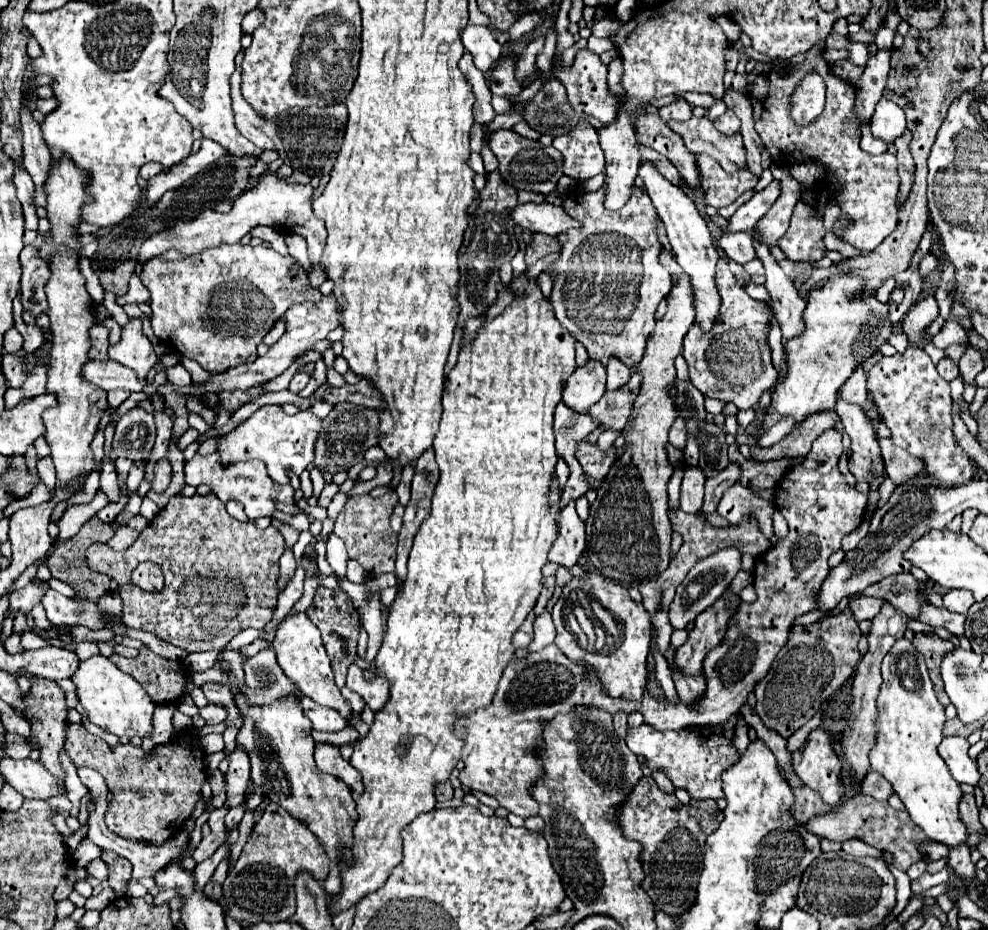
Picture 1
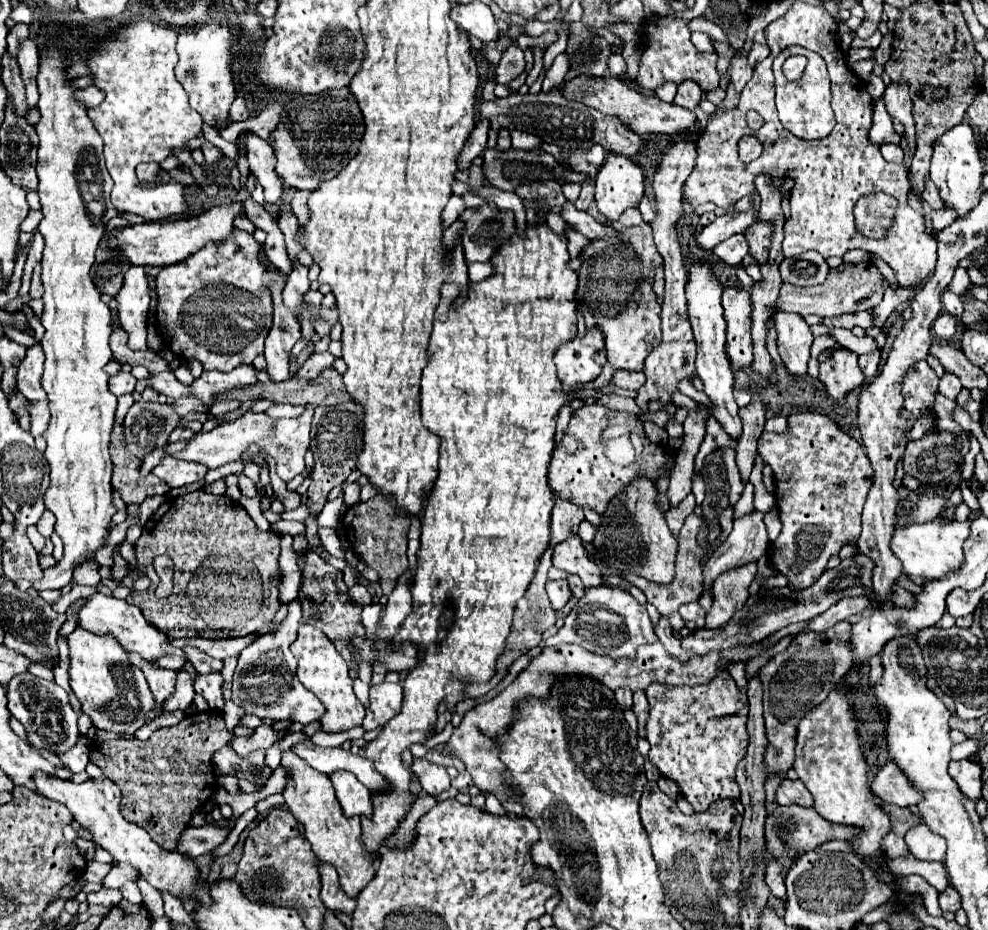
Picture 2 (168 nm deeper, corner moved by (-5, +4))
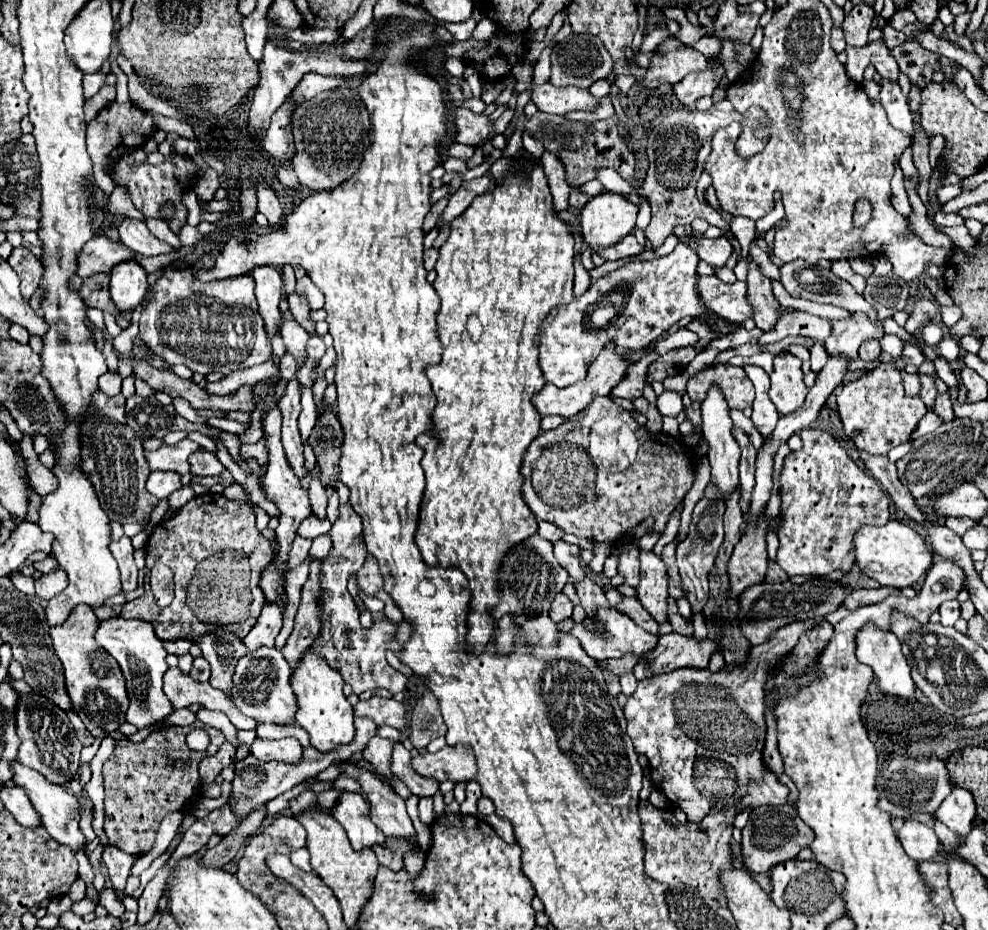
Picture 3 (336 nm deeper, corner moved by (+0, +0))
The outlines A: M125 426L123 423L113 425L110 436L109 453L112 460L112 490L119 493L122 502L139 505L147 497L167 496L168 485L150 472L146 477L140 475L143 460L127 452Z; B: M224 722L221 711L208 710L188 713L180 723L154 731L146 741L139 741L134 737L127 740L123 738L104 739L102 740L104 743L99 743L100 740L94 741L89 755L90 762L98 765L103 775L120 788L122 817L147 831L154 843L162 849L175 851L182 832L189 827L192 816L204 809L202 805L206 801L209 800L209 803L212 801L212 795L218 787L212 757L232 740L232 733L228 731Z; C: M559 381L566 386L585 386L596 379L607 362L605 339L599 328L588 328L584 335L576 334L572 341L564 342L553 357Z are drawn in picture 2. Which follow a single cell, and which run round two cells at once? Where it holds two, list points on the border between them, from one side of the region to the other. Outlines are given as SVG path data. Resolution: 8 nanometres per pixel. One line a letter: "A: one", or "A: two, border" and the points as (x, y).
A: one
B: one
C: one

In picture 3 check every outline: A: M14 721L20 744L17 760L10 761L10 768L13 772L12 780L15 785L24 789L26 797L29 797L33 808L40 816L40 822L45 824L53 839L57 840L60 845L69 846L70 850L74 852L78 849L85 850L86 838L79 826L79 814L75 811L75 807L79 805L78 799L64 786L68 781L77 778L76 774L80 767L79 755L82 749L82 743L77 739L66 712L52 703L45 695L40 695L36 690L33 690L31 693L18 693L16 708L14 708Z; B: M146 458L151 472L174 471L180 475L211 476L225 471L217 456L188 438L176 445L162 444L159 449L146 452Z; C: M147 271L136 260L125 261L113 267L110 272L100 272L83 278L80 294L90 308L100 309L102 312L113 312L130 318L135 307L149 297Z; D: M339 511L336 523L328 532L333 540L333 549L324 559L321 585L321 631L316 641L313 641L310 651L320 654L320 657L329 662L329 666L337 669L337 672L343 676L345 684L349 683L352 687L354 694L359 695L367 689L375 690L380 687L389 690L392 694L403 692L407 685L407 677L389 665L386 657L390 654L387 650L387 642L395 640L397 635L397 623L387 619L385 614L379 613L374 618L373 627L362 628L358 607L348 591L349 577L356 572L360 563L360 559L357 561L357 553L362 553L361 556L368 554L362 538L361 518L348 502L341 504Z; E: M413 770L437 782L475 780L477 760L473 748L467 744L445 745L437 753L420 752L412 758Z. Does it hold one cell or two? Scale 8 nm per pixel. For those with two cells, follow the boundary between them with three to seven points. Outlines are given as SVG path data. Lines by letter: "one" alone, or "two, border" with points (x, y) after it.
A: two, border (17, 760), (26, 766), (35, 768), (49, 780), (63, 786)
B: two, border (201, 448), (189, 458), (191, 472)
C: two, border (110, 272), (108, 290), (116, 312)
D: one
E: one

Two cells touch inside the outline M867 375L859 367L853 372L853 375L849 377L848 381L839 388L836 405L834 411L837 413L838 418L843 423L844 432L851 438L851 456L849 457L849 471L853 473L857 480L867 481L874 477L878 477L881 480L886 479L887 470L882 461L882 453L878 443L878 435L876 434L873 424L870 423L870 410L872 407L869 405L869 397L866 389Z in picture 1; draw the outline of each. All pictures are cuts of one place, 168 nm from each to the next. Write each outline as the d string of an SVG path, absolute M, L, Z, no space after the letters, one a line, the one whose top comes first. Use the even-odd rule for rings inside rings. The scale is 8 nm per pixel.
M859 367L849 377L848 381L845 381L845 384L839 388L838 396L840 399L844 399L844 401L848 401L852 405L861 406L864 413L869 415L872 407L869 405L866 379L867 375L864 369Z
M837 397L834 411L843 423L844 432L851 438L851 456L849 471L857 480L867 481L874 477L886 479L887 470L882 461L882 453L870 416L864 413L861 406L852 405Z

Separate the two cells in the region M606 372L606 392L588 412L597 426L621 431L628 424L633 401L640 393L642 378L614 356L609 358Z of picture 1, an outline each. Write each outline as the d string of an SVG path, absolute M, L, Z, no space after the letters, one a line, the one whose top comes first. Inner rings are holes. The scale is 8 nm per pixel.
M611 356L606 365L606 372L606 391L615 391L629 381L632 375L632 368L627 367L617 357Z
M632 372L625 385L615 391L606 391L597 404L589 409L589 415L595 419L597 426L609 431L621 431L628 424L633 401L640 393L642 378Z

